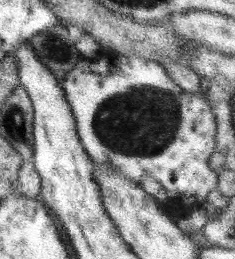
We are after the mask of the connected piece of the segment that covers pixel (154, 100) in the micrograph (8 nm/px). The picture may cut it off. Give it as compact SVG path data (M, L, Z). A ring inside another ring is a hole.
M102 51L100 55L93 59L82 59L76 63L75 68L67 73L64 81L61 82L63 92L65 92L66 101L71 107L71 112L74 113L75 124L77 124L77 134L88 156L92 159L95 165L101 165L101 168L112 169L113 172L118 172L123 178L133 181L139 185L140 180L145 177L155 179L172 197L171 204L187 203L192 206L209 195L209 192L218 185L218 174L211 169L210 157L216 148L216 116L210 107L210 103L201 98L199 94L193 94L183 90L177 86L173 79L167 75L167 71L156 61L149 61L141 56L127 56L116 52Z

